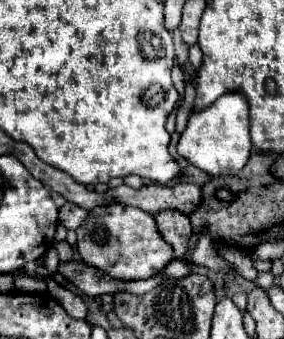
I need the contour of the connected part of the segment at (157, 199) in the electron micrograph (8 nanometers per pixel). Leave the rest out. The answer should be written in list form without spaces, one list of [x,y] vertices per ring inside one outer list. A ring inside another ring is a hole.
[[[178,182],[174,186],[146,184],[138,190],[128,188],[128,186],[118,186],[114,190],[106,190],[106,194],[122,206],[136,206],[136,208],[142,208],[152,214],[156,214],[164,208],[190,214],[196,210],[198,202],[202,200],[200,186],[186,184],[186,182]]]

